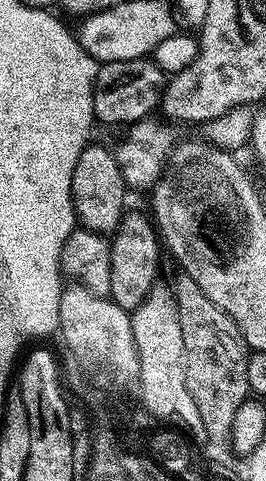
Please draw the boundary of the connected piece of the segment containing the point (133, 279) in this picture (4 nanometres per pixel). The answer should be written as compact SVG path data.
M125 211L120 225L110 236L110 290L108 296L118 306L134 309L148 296L157 281L156 270L160 262L162 241L153 217L147 211Z

